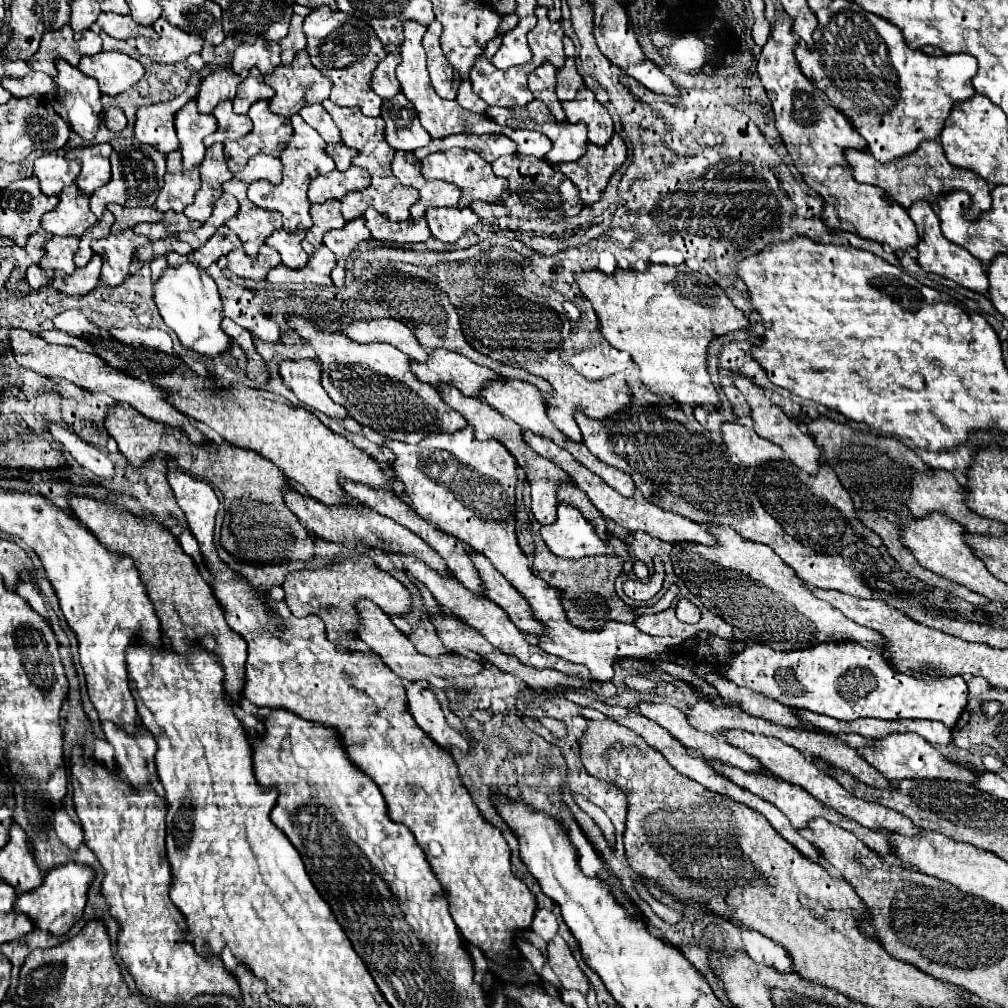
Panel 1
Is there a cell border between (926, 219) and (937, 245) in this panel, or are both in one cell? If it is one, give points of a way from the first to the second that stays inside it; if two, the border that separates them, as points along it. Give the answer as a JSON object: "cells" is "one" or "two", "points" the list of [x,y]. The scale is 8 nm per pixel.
{"cells":"one","points":[[930,233]]}

